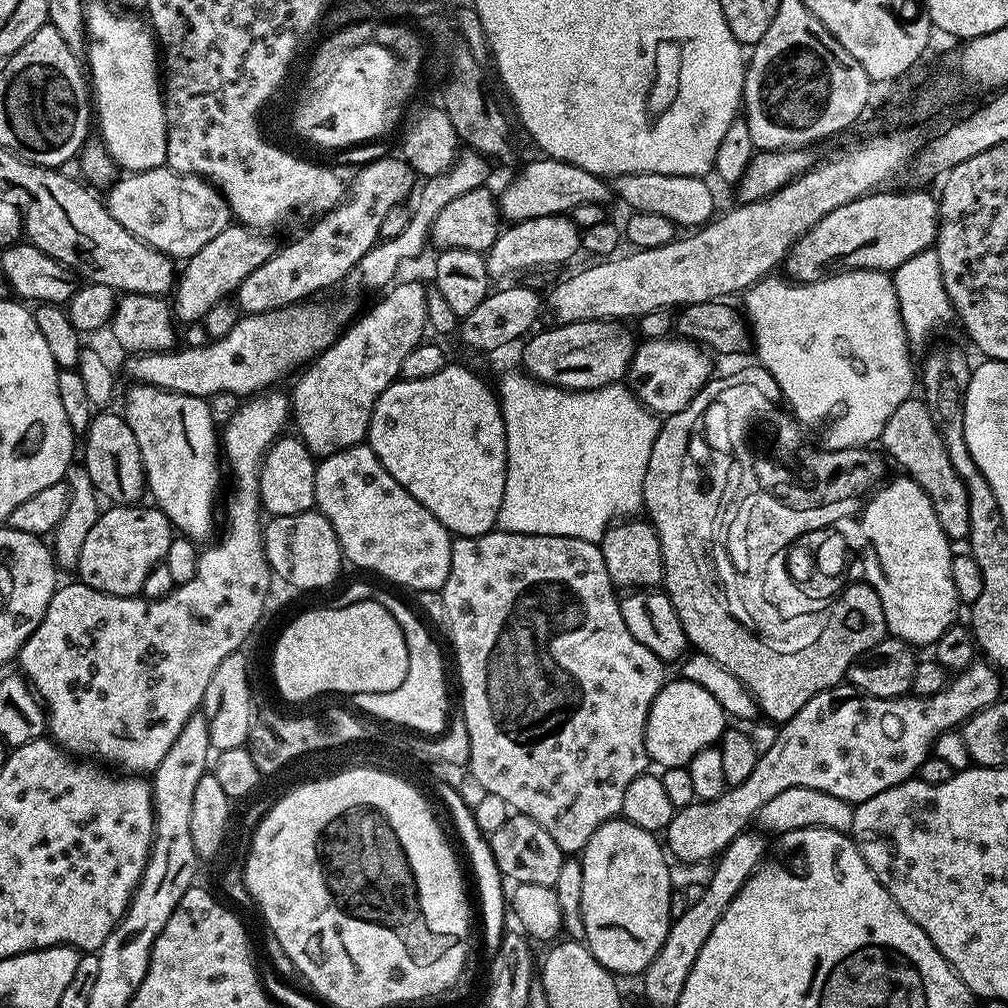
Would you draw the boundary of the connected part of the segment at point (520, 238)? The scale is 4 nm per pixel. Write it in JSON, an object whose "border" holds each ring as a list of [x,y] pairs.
{"border":[[[567,215],[543,216],[512,222],[486,253],[489,277],[508,276],[511,272],[524,272],[527,268],[552,268],[572,260],[581,251],[581,229]]]}

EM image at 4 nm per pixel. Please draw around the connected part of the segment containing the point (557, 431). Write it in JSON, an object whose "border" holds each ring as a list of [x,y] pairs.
{"border":[[[517,370],[501,378],[498,399],[508,455],[506,486],[496,519],[499,531],[582,538],[595,544],[603,538],[605,530],[621,518],[635,517],[643,509],[646,462],[650,462],[650,446],[654,446],[660,424],[631,388],[617,382],[605,388],[574,392],[543,384],[541,380]]]}

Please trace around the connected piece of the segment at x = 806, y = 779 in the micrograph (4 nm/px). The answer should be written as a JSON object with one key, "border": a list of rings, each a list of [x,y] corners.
{"border":[[[973,662],[969,668],[955,673],[948,687],[926,698],[913,694],[894,700],[878,700],[863,694],[848,696],[849,689],[844,686],[819,692],[798,714],[779,725],[770,750],[757,755],[754,771],[746,782],[731,785],[713,800],[688,804],[672,815],[666,829],[667,851],[684,864],[719,857],[738,834],[746,831],[751,825],[748,823],[759,817],[762,806],[770,798],[778,798],[782,790],[822,790],[855,806],[866,798],[874,798],[874,794],[882,794],[882,790],[890,790],[890,786],[913,779],[943,732],[959,729],[978,710],[1001,699],[1000,676],[991,664]]]}

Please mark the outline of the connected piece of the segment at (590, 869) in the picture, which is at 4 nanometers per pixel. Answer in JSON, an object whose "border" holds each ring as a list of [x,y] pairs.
{"border":[[[626,819],[607,820],[605,824],[598,826],[598,830],[594,830],[578,860],[582,868],[579,912],[585,926],[583,943],[588,945],[596,961],[607,972],[620,978],[639,977],[648,969],[662,942],[668,937],[668,925],[674,919],[670,910],[674,885],[672,876],[668,873],[669,857],[661,841],[659,844],[656,840],[659,839],[653,833],[642,830],[642,826],[634,826]]]}

